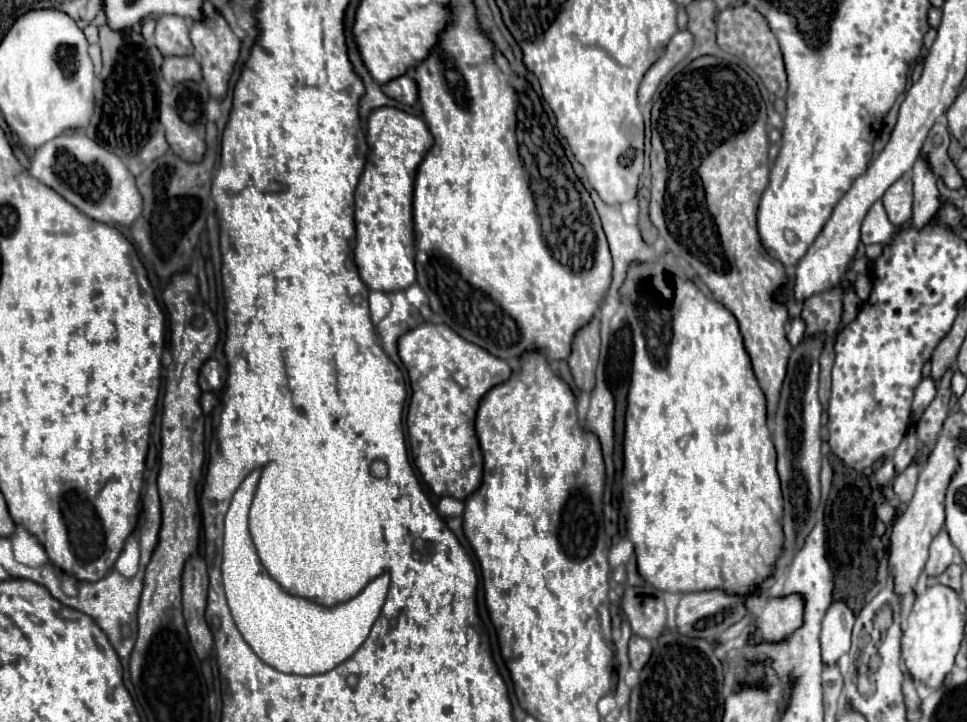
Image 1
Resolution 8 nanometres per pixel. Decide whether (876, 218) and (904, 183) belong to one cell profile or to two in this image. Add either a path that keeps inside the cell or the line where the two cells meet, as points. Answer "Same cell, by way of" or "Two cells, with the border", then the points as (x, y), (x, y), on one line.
Two cells, with the border (882, 200), (889, 221), (897, 229)

